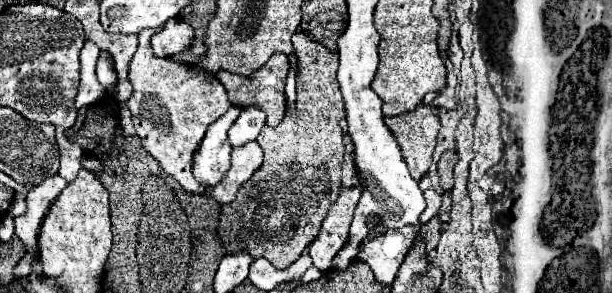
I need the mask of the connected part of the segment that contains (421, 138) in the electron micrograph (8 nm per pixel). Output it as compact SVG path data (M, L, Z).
M420 104L420 108L412 112L404 112L392 118L386 116L384 122L396 136L412 178L420 180L432 164L436 134L440 130L438 116L430 106Z

